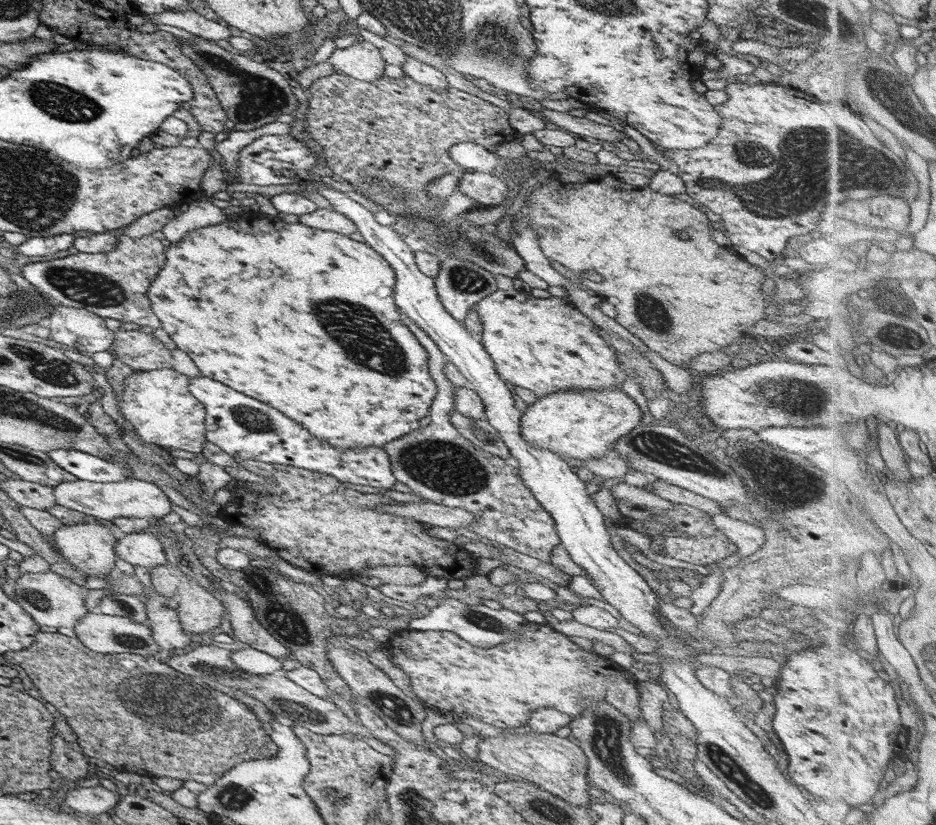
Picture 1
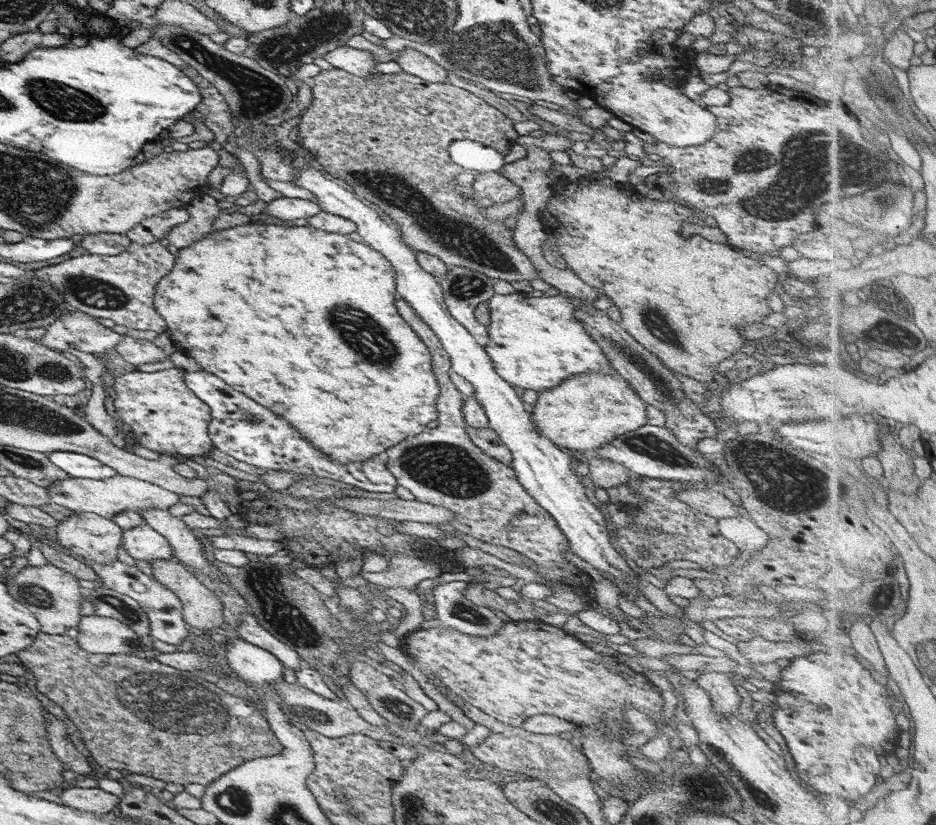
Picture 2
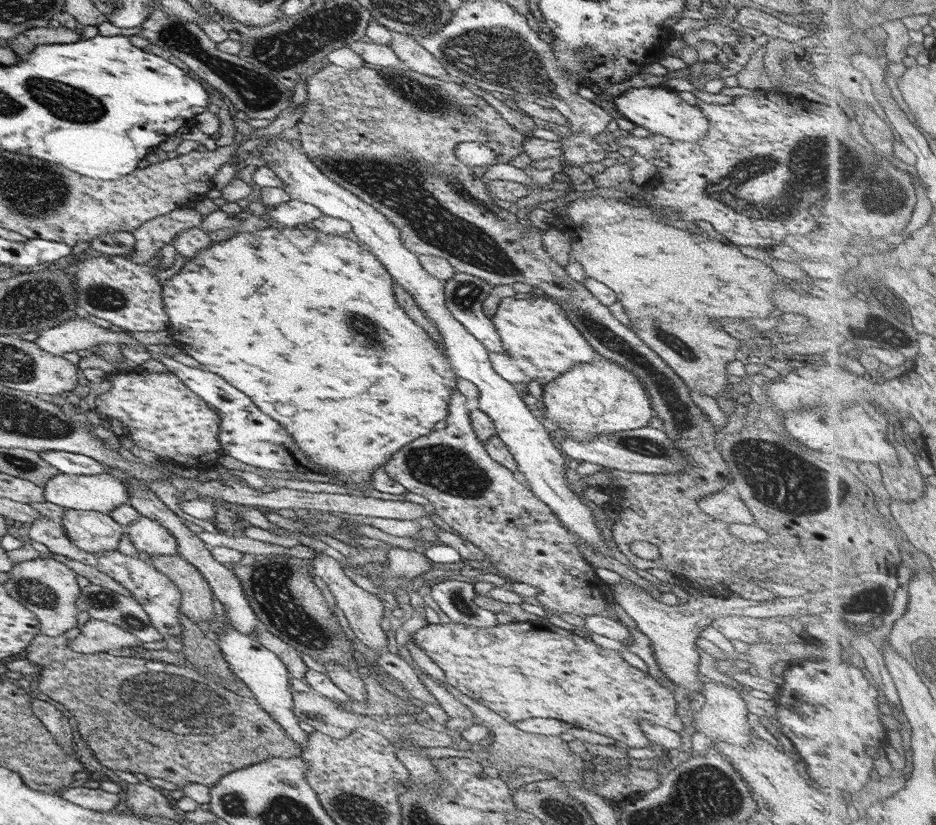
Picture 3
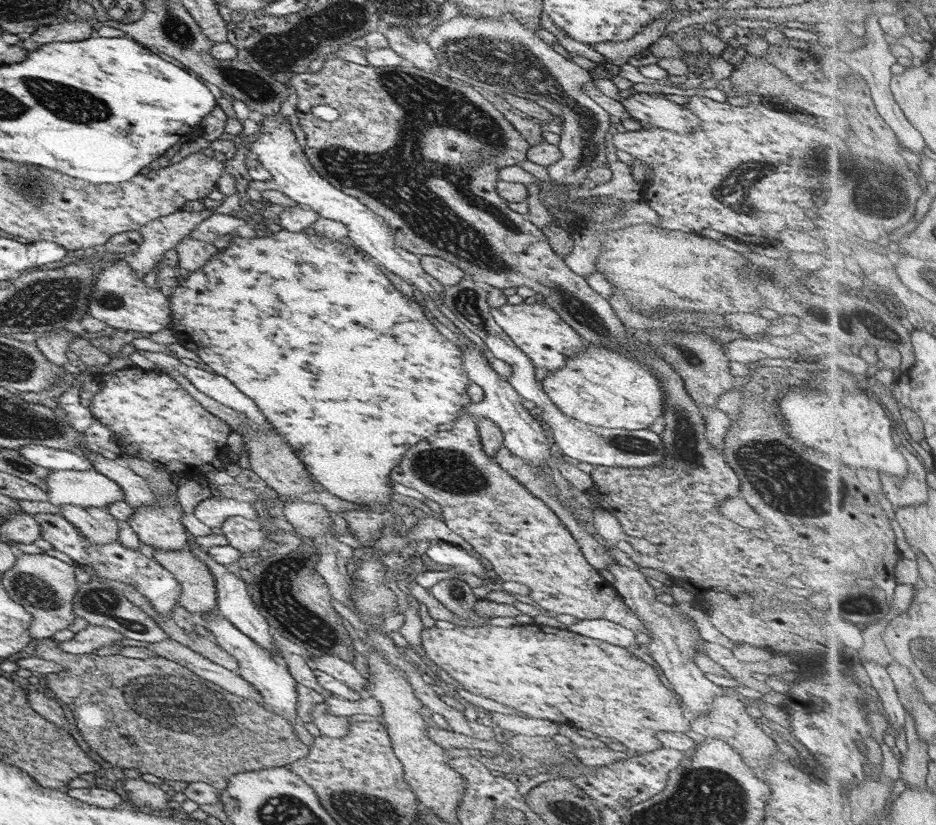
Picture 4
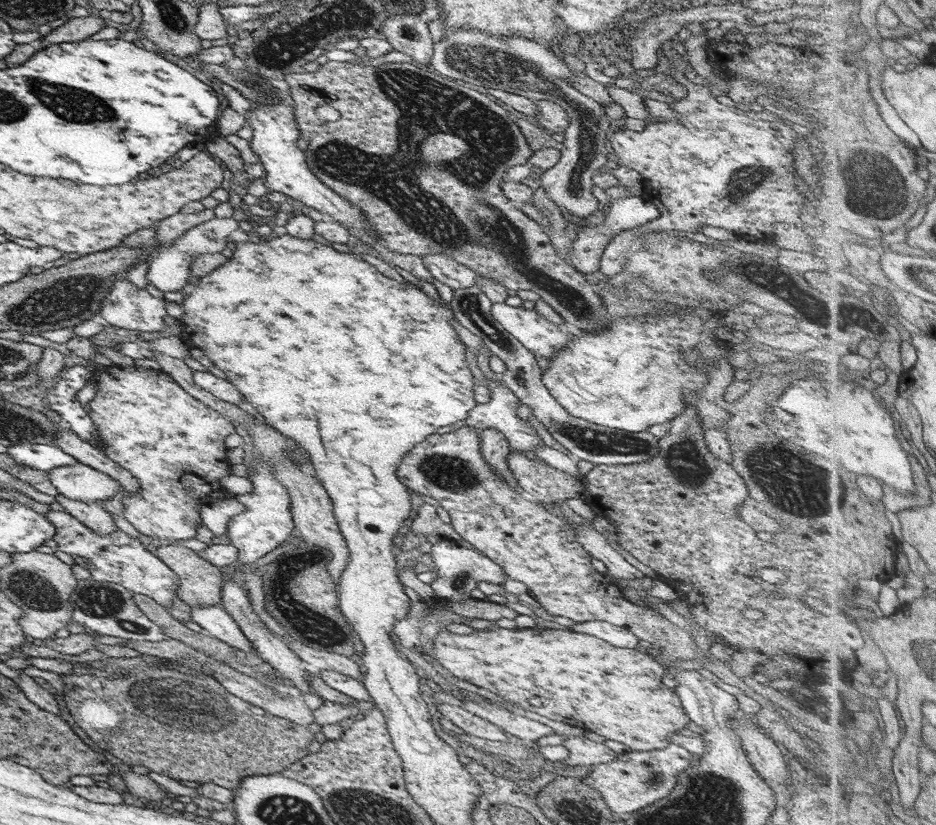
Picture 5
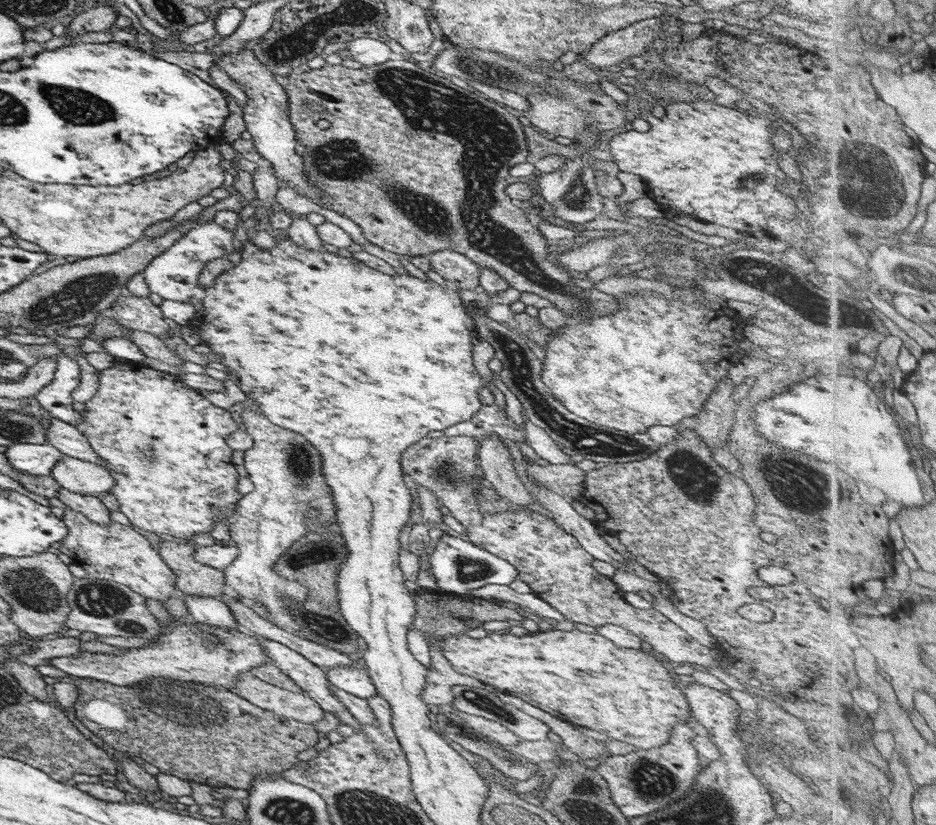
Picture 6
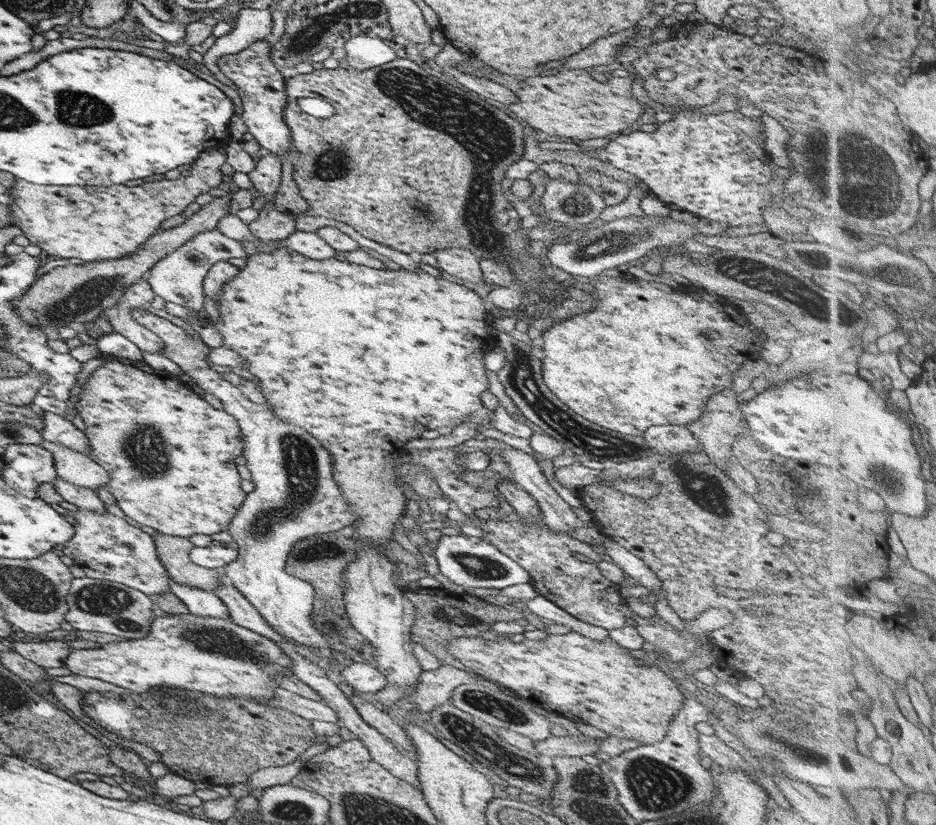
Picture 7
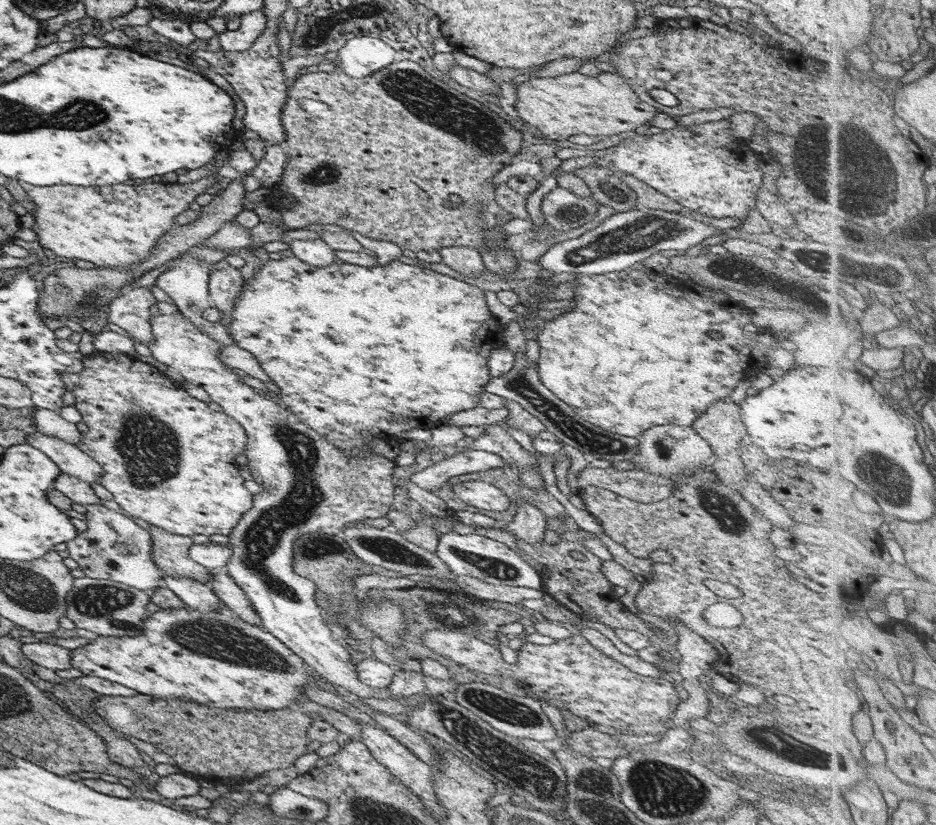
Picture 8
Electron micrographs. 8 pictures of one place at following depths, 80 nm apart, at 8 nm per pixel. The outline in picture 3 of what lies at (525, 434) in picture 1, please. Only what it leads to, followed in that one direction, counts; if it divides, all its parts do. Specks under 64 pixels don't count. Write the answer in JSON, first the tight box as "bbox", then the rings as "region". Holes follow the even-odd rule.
{"bbox":[541,355,655,440],"region":[[[600,355],[593,362],[576,364],[571,370],[560,374],[555,380],[543,384],[541,402],[543,402],[544,412],[542,421],[555,439],[566,434],[576,440],[588,440],[596,434],[611,434],[622,430],[638,429],[647,426],[647,421],[655,414],[637,377],[620,364],[615,364]]]}

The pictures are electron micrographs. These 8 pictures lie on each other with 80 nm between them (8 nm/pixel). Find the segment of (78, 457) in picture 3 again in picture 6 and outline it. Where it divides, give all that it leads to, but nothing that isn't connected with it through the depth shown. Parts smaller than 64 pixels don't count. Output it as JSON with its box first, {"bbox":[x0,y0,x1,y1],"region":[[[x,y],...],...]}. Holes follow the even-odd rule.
{"bbox":[4,442,64,476],"region":[[[45,442],[43,444],[12,444],[4,451],[7,462],[20,473],[28,475],[45,476],[59,459],[64,456],[54,446]]]}

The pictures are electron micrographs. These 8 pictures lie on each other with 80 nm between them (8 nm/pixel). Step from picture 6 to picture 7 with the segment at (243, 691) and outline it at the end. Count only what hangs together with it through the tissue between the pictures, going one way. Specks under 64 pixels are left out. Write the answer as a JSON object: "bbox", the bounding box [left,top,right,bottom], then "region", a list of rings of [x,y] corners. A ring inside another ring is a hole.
{"bbox":[263,687,343,727],"region":[[[277,687],[272,694],[272,699],[263,702],[263,704],[268,707],[281,708],[310,722],[314,720],[327,721],[343,727],[335,712],[325,703],[299,696],[293,692],[283,690],[281,687]]]}

